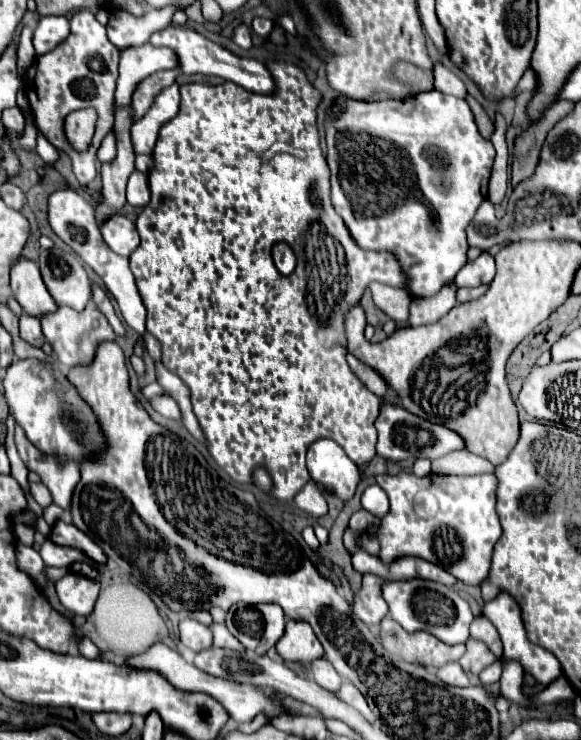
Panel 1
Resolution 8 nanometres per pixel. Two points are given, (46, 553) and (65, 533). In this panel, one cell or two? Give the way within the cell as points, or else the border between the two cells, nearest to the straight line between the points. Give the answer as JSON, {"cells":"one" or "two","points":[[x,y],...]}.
{"cells":"two","points":[[49,538],[60,546],[83,551],[91,559],[91,564]]}

